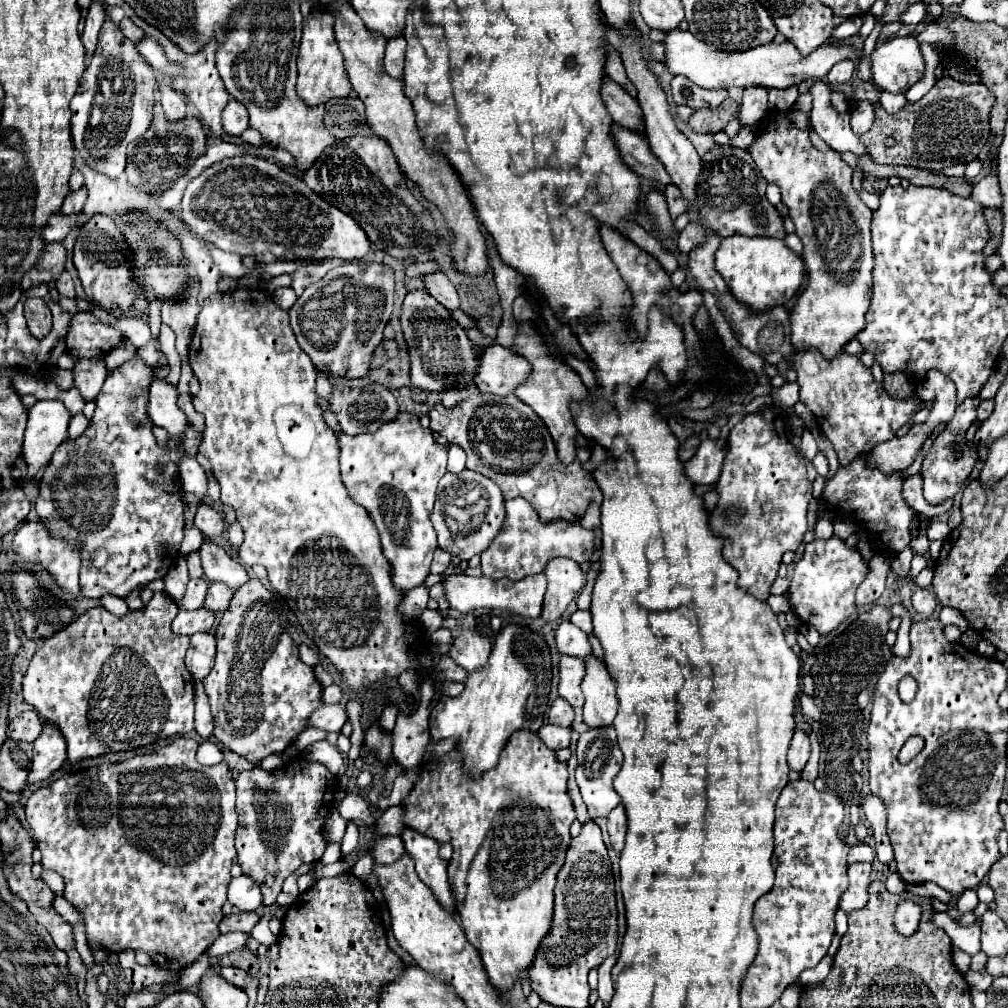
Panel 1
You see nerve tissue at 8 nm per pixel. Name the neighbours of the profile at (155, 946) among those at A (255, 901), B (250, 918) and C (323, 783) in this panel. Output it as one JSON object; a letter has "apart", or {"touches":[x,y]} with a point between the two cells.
{"A":{"touches":[227,888]},"B":{"touches":[218,926]},"C":{"touches":[237,819]}}

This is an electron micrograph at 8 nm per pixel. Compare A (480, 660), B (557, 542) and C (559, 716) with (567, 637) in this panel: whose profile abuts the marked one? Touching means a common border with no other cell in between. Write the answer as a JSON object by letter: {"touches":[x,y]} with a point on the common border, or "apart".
{"A":"apart","B":"apart","C":"apart"}

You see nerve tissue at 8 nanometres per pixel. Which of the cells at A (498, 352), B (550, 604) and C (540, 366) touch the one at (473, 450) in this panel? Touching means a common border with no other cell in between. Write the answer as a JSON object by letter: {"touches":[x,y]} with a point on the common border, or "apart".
{"A":{"touches":[496,394]},"B":"apart","C":{"touches":[547,428]}}

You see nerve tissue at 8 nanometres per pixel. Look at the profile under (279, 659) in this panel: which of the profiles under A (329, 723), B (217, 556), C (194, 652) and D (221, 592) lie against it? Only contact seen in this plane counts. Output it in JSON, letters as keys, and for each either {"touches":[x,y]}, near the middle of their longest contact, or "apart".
{"A":{"touches":[309,715]},"B":{"touches":[243,585]},"C":{"touches":[214,658]},"D":{"touches":[229,601]}}

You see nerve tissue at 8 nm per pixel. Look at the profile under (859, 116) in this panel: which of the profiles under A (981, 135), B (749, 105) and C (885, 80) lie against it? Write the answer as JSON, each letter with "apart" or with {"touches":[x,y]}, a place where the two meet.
{"A":{"touches":[873,122]},"B":"apart","C":"apart"}

